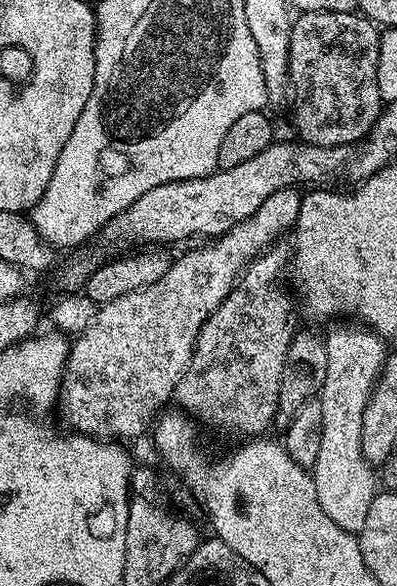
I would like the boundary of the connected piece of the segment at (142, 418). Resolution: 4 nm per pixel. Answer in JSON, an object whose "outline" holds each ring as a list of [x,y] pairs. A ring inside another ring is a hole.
{"outline":[[[294,186],[276,190],[276,194],[268,197],[254,216],[232,226],[226,235],[217,237],[213,242],[203,243],[206,244],[203,248],[194,248],[184,253],[179,260],[177,257],[160,282],[152,282],[152,286],[124,294],[124,298],[116,298],[101,305],[94,313],[94,321],[81,334],[73,337],[68,348],[56,401],[57,411],[62,411],[66,419],[65,427],[77,430],[84,436],[93,436],[95,440],[111,442],[134,440],[145,430],[146,423],[148,428],[151,421],[169,405],[166,403],[171,403],[176,382],[180,382],[194,353],[200,326],[209,318],[210,313],[218,309],[222,300],[228,298],[246,265],[255,256],[267,251],[285,228],[286,231],[293,229],[302,197],[303,193]]]}

